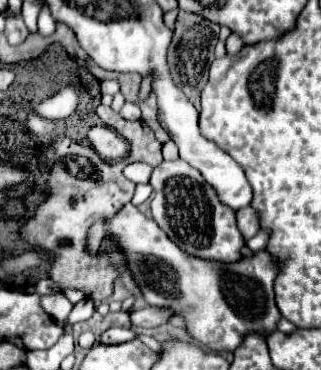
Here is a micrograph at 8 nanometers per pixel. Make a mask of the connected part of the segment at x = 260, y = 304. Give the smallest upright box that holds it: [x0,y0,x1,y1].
[108,203,280,351]

